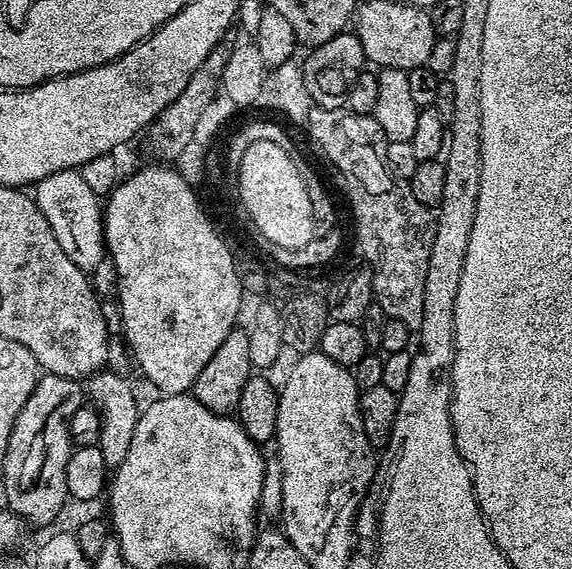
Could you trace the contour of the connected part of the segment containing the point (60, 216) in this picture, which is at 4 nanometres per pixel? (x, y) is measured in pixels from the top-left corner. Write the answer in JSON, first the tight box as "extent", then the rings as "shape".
{"extent":[34,169,106,274],"shape":[[[75,169],[56,172],[53,176],[44,177],[42,181],[35,183],[34,197],[39,210],[50,224],[50,230],[54,232],[54,238],[61,245],[62,252],[80,270],[87,274],[93,273],[92,270],[106,258],[103,207],[99,195],[87,186],[86,180]]]}

